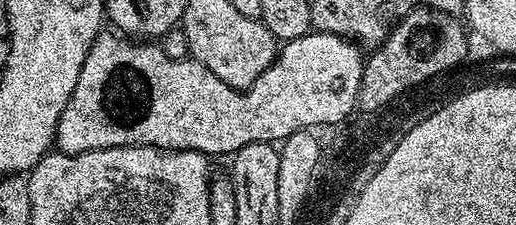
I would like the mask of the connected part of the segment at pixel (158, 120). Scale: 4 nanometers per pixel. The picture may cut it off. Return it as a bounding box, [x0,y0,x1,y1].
[54,31,363,155]

